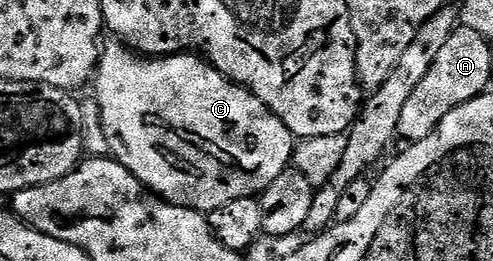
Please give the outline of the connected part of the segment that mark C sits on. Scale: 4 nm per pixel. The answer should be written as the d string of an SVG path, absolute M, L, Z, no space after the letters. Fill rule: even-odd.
M111 42L111 45L104 47L99 54L99 66L95 69L93 77L93 95L99 104L99 120L103 123L105 138L109 138L111 156L125 165L137 179L141 181L156 196L168 200L171 204L179 204L183 208L194 208L196 212L204 214L212 212L217 206L225 206L225 202L233 202L233 198L245 198L262 194L282 172L287 171L295 155L296 137L257 98L252 92L242 88L240 84L235 84L220 74L212 64L195 54L180 54L178 56L164 56L162 58L148 58L130 48L122 42Z

